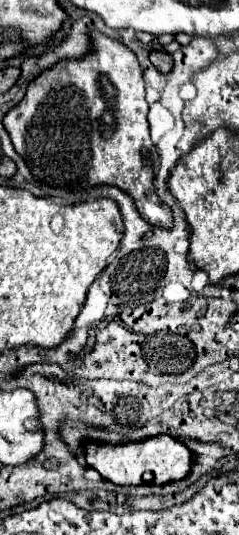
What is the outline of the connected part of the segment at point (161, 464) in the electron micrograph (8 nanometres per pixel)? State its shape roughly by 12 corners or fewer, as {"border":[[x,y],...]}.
{"border":[[159,434],[119,446],[89,442],[85,460],[113,484],[189,476],[193,454]]}

